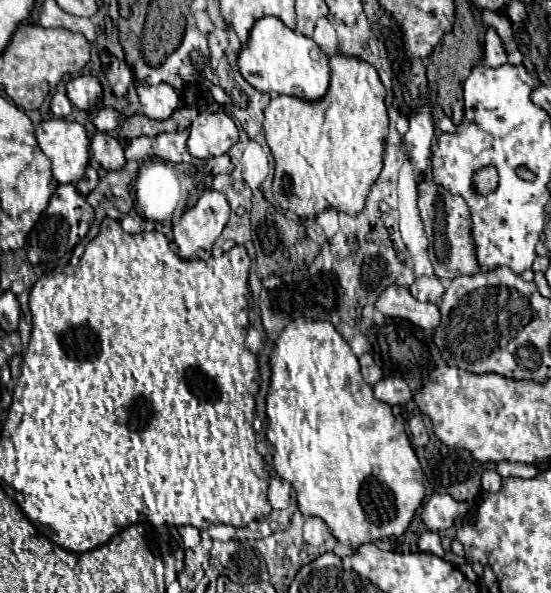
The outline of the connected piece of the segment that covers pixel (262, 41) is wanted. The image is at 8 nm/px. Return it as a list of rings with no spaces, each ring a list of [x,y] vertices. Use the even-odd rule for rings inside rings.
[[[261,17],[255,21],[247,43],[237,53],[237,67],[243,79],[257,91],[295,95],[301,99],[321,99],[329,87],[329,61],[319,45],[283,25],[279,17]]]

